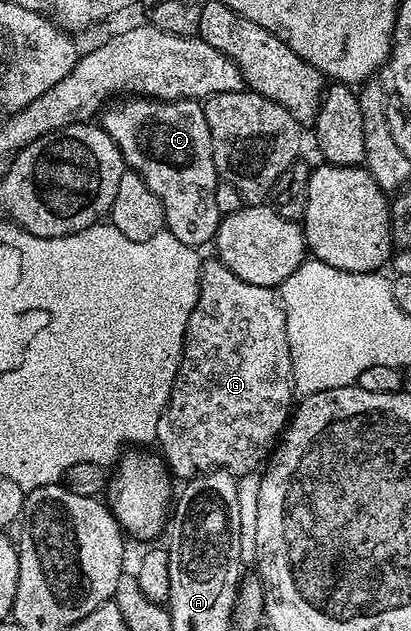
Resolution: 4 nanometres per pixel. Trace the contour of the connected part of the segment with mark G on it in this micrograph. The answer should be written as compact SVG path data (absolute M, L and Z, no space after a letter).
M217 258L208 264L206 261L199 269L199 297L183 335L183 361L175 375L165 418L157 422L157 444L163 447L161 456L170 475L186 482L212 470L254 473L282 437L296 396L280 293L275 288L245 283Z

